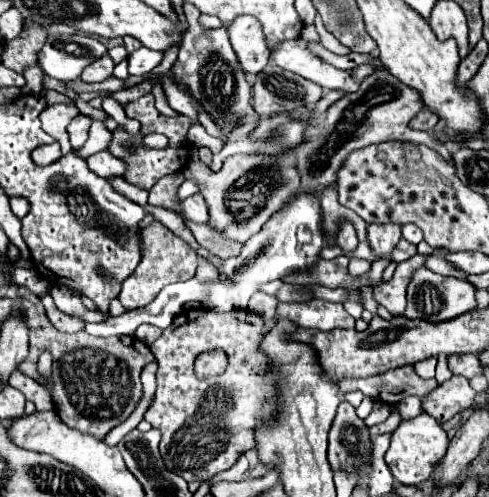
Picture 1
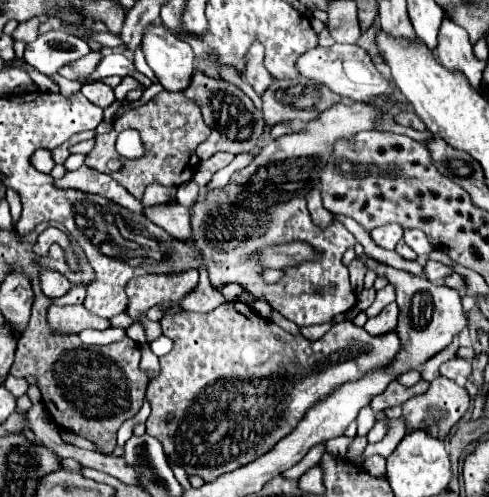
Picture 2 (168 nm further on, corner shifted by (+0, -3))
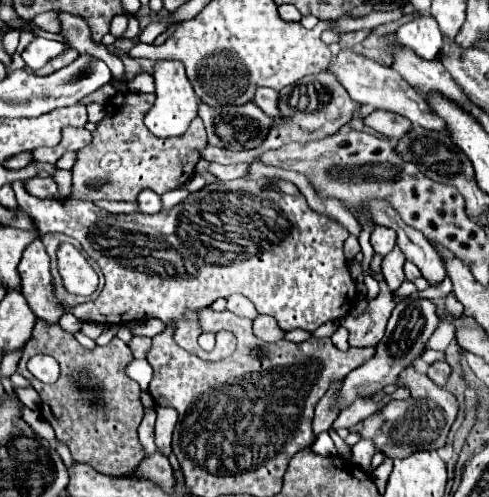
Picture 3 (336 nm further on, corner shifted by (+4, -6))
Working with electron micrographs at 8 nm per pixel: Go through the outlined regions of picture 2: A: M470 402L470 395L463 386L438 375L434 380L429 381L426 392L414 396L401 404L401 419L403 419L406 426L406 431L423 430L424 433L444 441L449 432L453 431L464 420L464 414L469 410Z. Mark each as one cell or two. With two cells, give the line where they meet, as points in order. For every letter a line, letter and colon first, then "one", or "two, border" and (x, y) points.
A: one

